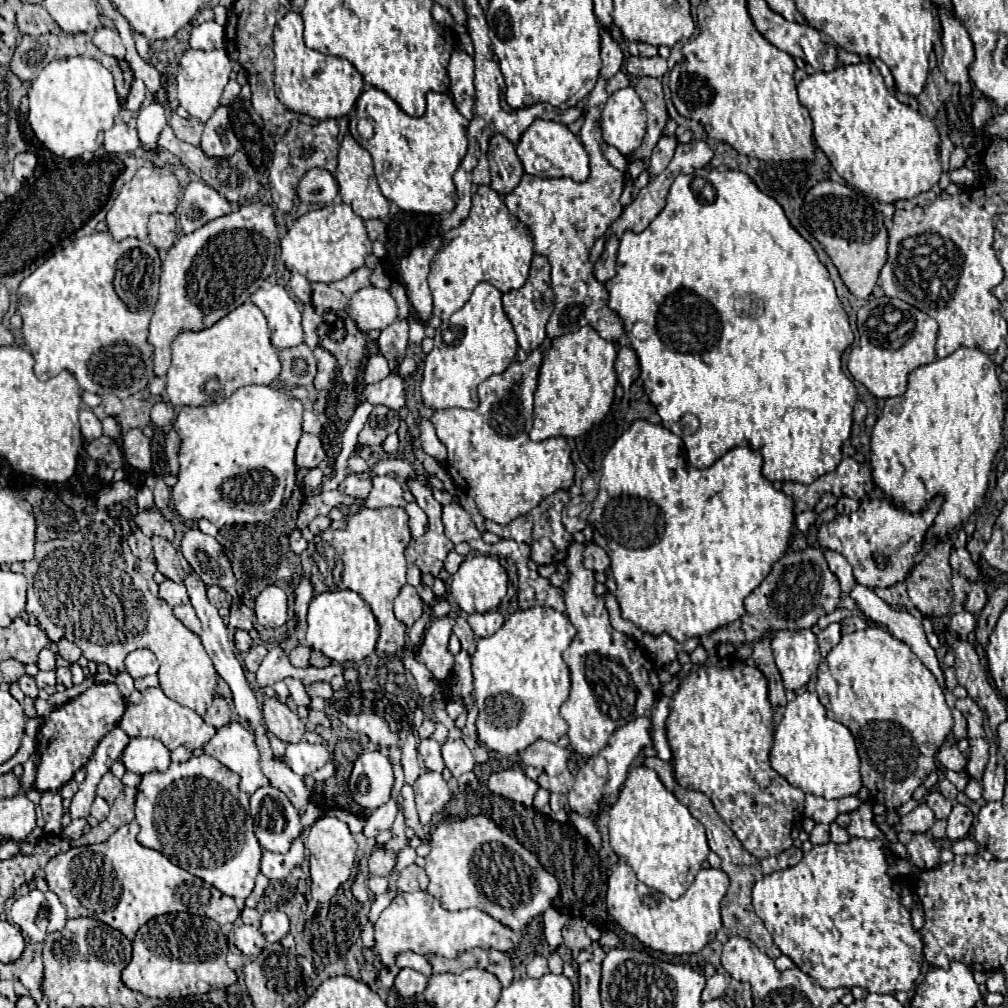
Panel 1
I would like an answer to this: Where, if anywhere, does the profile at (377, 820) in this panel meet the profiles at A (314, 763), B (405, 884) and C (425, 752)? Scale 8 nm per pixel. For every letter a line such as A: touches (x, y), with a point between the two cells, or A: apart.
A: apart
B: apart
C: apart

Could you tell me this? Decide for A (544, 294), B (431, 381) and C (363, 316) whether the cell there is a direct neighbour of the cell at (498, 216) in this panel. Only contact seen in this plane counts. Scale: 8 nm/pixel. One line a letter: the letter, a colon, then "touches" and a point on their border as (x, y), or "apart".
A: touches (525, 280)
B: touches (471, 294)
C: apart

